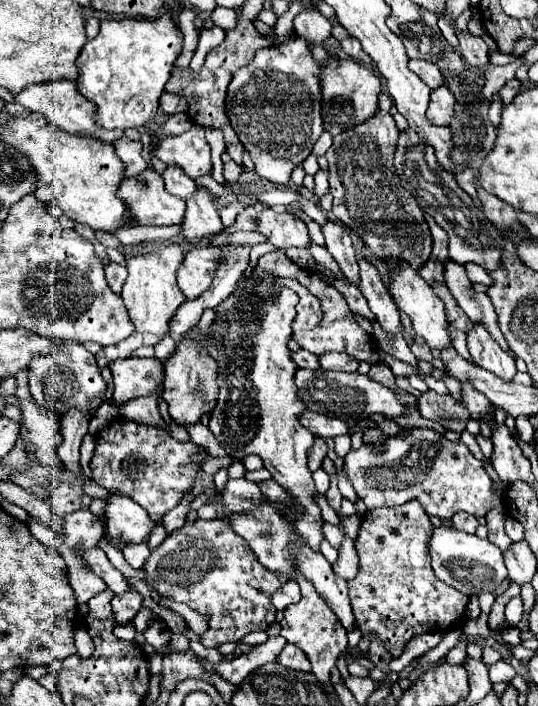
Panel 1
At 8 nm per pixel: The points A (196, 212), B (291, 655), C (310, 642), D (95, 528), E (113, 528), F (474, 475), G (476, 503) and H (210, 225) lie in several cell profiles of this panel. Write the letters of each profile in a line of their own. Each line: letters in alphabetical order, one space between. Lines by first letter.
A H
B
C
D
E
F G

